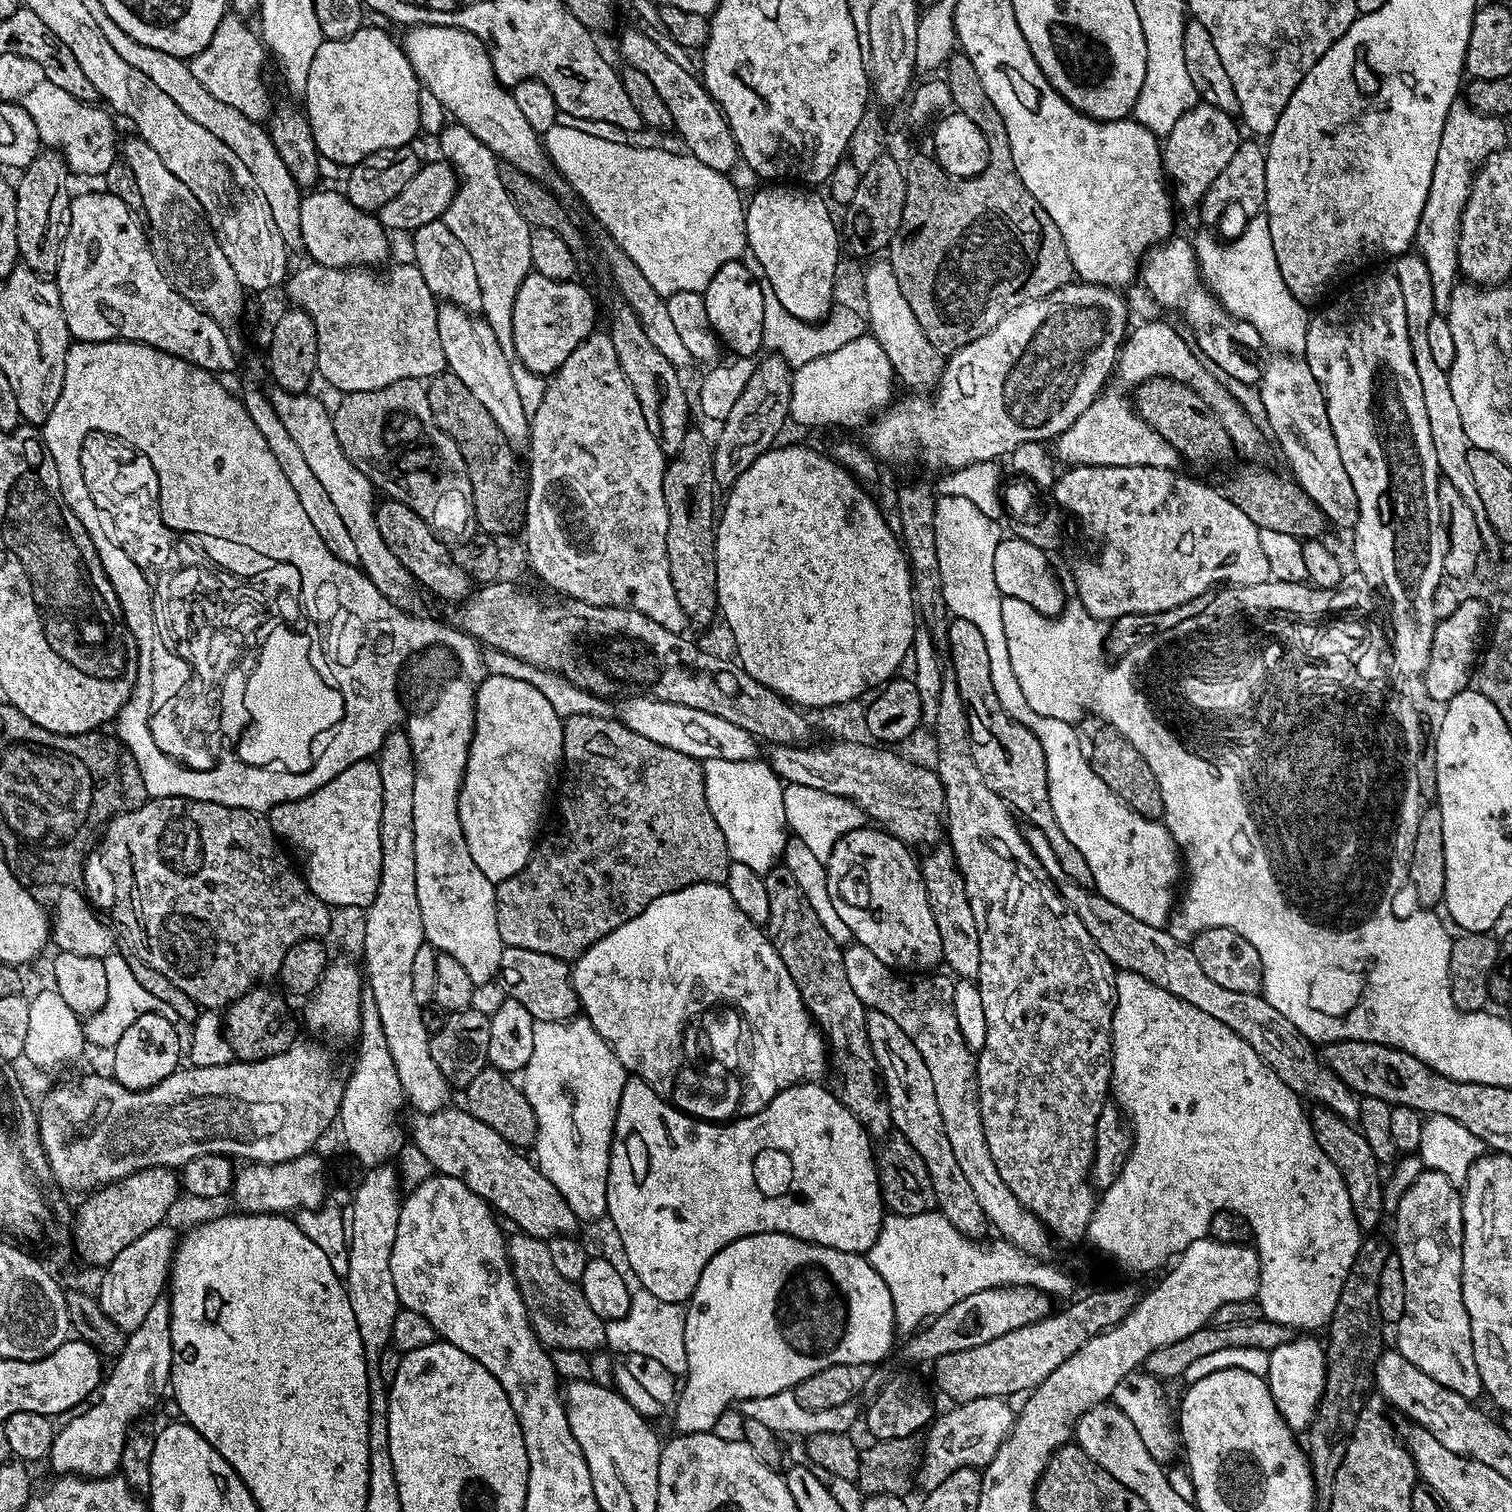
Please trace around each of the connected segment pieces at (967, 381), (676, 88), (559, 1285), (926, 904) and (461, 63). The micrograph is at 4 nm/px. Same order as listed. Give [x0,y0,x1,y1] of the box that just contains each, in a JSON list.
[[866,282,1130,470],[620,28,740,173],[507,1235,606,1354],[826,826,944,970],[402,24,550,179]]

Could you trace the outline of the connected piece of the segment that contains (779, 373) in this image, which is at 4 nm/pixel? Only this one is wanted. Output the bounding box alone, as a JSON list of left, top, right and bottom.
[712,354,793,490]

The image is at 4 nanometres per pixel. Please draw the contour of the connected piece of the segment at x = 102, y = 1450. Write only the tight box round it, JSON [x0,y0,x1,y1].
[46,1299,172,1478]

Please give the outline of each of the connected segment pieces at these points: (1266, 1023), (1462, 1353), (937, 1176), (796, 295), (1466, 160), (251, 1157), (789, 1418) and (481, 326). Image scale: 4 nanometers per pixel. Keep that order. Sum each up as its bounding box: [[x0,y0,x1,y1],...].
[[1023,826,1360,1121],[1394,1173,1482,1401],[867,1011,986,1238],[746,186,842,322],[1414,98,1508,313],[38,1043,344,1194],[712,1391,862,1442],[438,303,530,449]]

